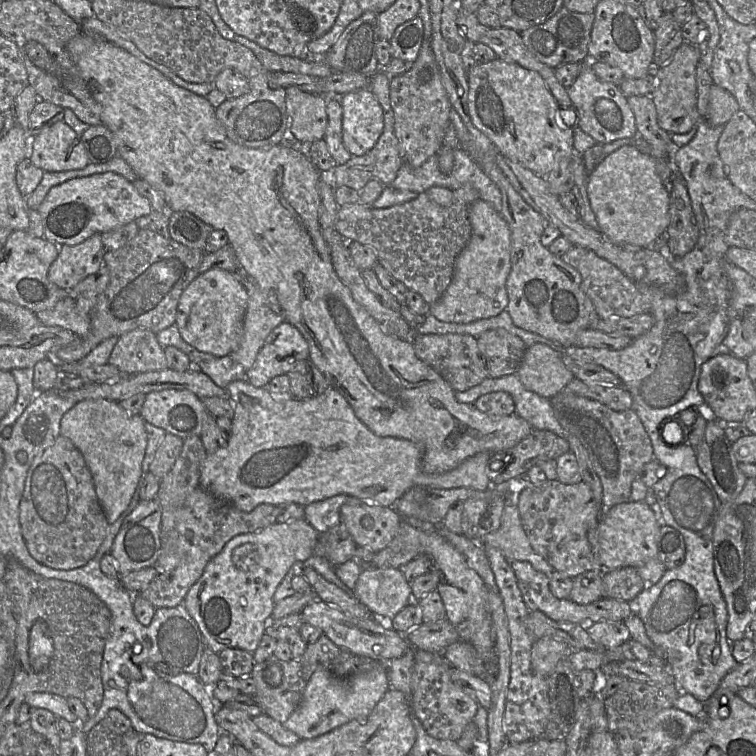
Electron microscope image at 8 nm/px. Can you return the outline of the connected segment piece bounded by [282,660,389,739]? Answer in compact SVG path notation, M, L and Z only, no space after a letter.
M375 660L366 664L365 671L356 672L348 677L338 677L324 667L318 667L308 681L298 707L282 724L300 739L310 739L352 720L365 722L389 689L387 673L384 664Z

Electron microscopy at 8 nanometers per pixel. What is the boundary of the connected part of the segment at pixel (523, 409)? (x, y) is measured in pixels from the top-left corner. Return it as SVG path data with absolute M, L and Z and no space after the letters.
M517 372L501 378L488 377L465 392L455 392L455 398L463 404L474 404L480 396L497 391L511 395L515 404L515 414L524 418L534 430L548 430L567 439L569 433L558 421L550 399L528 390Z

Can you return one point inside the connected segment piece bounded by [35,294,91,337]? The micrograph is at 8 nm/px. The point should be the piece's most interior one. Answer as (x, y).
(64, 314)

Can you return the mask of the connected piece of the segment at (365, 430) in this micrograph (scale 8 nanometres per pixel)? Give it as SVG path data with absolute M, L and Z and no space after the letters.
M248 380L233 381L226 391L228 398L234 402L228 444L207 455L201 465L200 486L241 511L250 512L264 503L276 506L296 503L307 506L340 494L357 497L373 505L394 507L413 487L485 491L492 486L486 472L492 453L479 452L445 473L425 473L421 469L421 445L406 439L377 436L356 417L343 395L331 387L321 395L307 399L276 397L266 387L255 387Z

